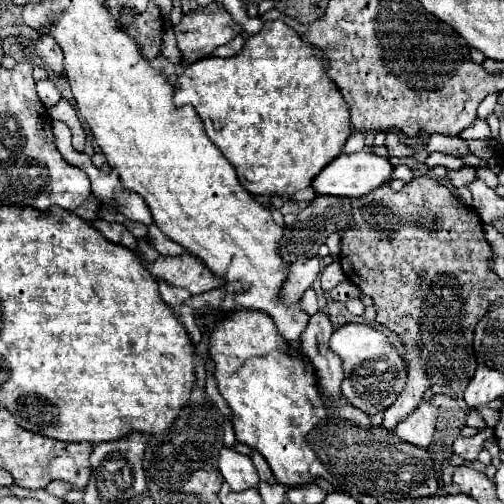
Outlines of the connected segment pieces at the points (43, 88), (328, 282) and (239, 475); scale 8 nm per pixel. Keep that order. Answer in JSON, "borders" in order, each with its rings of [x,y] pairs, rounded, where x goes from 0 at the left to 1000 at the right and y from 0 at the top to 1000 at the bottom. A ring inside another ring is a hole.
{"borders":[[[[77,159],[77,163],[73,163],[73,187],[77,187],[81,202],[89,206],[89,214],[101,214],[101,210],[113,206],[117,194],[121,194],[117,179],[109,175],[109,167],[105,167],[101,159]]],[[[673,520],[653,524],[653,528],[637,540],[637,571],[641,571],[645,579],[653,579],[657,571],[665,571],[665,567],[677,563],[677,560],[685,560],[685,544],[681,544]]],[[[442,889],[435,901],[435,937],[462,972],[510,968],[514,944],[494,905],[474,901],[462,889]]]]}

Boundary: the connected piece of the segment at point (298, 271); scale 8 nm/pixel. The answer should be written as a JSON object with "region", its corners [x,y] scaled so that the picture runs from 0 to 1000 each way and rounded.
{"region":[[[641,484],[633,492],[633,508],[617,512],[617,516],[589,516],[573,528],[573,544],[569,544],[569,560],[562,560],[562,575],[558,575],[558,599],[562,603],[585,603],[601,579],[621,563],[621,556],[633,548],[637,540],[637,512],[653,504],[653,492]]]}

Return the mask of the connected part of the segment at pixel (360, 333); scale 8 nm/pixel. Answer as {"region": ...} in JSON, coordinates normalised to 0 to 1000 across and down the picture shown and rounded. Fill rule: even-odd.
{"region":[[[681,643],[657,667],[657,694],[681,714],[685,750],[677,758],[677,778],[704,810],[740,825],[784,798],[804,766],[804,722],[788,690],[768,679],[756,655],[724,643]]]}

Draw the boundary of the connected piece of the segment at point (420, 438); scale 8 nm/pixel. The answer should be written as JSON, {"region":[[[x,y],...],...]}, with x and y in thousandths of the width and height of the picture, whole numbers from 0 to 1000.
{"region":[[[835,794],[831,806],[823,810],[823,817],[815,817],[800,837],[792,837],[784,845],[784,861],[804,877],[847,889],[863,861],[867,821],[871,821],[871,813],[859,802]]]}

